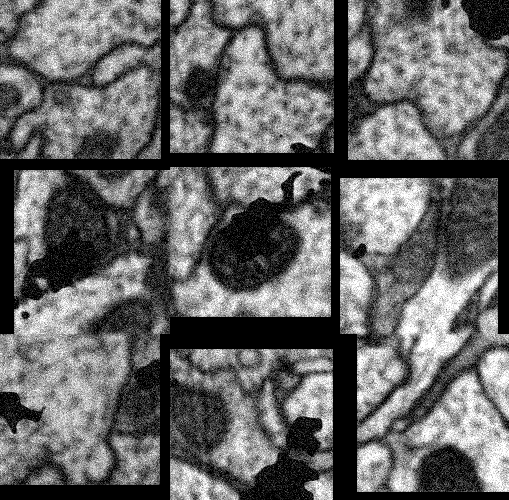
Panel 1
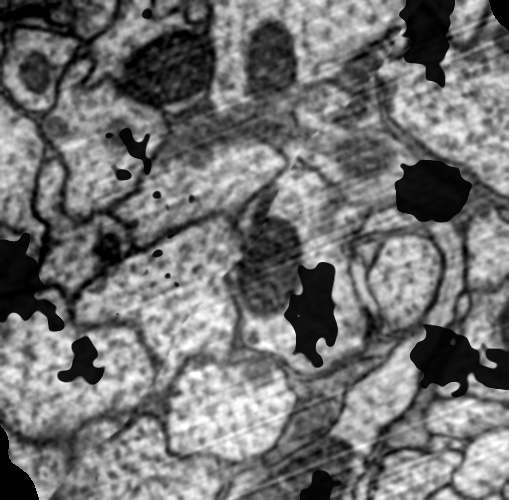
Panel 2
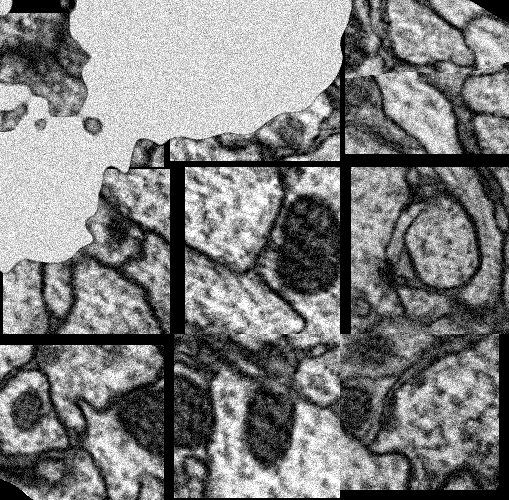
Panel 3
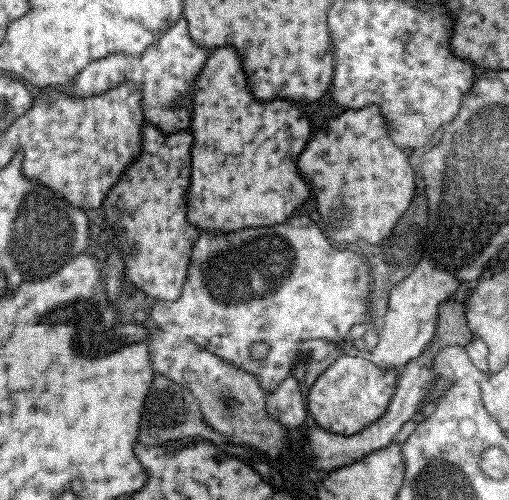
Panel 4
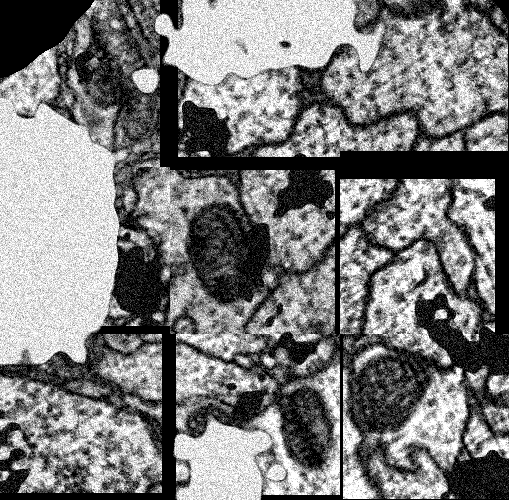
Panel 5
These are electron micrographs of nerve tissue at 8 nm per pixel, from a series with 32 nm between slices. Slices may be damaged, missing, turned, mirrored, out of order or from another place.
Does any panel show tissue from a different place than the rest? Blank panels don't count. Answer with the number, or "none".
none

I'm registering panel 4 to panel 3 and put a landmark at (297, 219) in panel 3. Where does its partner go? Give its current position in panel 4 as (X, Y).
(264, 246)

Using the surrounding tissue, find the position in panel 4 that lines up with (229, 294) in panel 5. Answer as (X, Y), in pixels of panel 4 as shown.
(214, 289)

